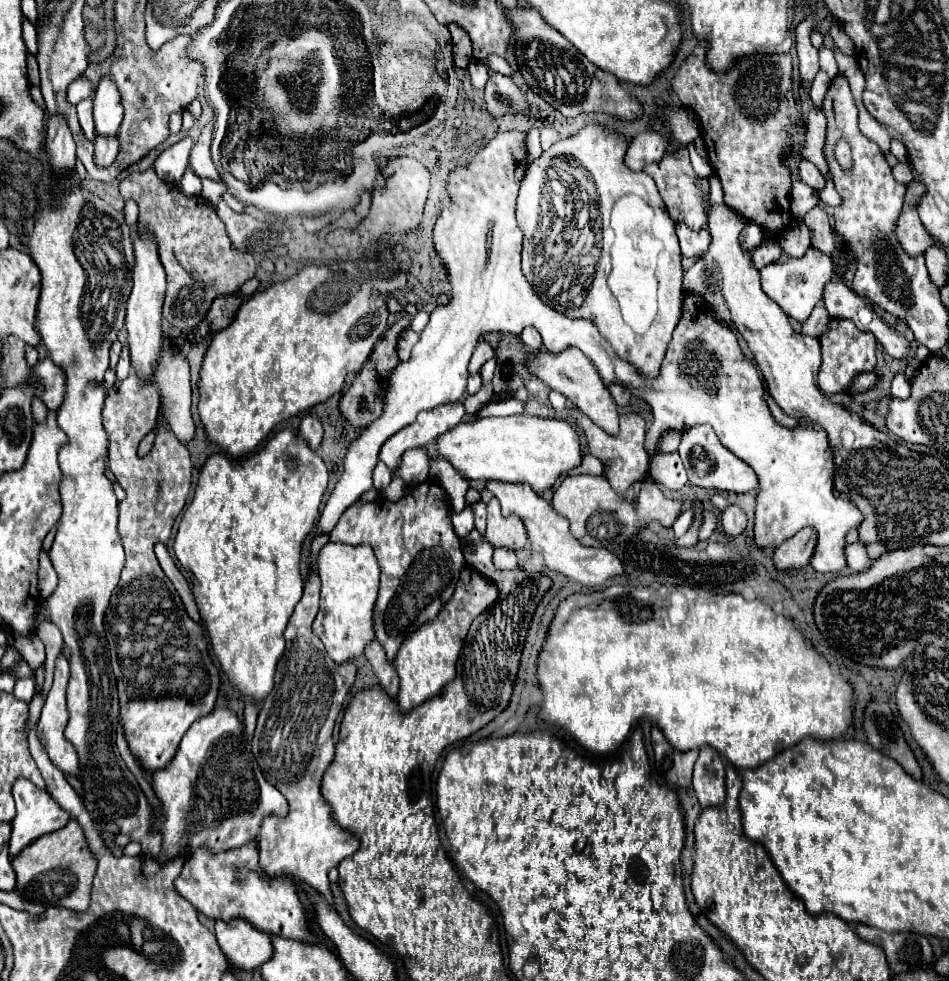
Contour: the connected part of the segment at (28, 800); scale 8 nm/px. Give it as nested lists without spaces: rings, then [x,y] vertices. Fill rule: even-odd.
[[[18,778],[12,786],[12,794],[16,800],[16,816],[12,820],[12,838],[10,838],[10,856],[16,856],[26,844],[30,844],[32,840],[40,838],[42,834],[48,834],[52,830],[58,830],[62,826],[68,824],[70,814],[66,810],[62,810],[52,796],[38,788],[36,784],[32,784],[28,778]]]

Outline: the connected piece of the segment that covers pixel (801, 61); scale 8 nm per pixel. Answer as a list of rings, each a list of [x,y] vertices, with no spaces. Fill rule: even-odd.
[[[824,12],[814,14],[812,18],[800,22],[794,30],[796,36],[796,52],[798,52],[798,66],[800,66],[800,78],[806,86],[812,84],[812,80],[818,74],[818,52],[816,48],[810,44],[810,30],[812,24],[816,24],[818,20],[824,20]]]

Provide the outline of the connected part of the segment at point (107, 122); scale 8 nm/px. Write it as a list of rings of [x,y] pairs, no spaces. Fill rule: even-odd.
[[[100,80],[100,86],[94,92],[94,122],[96,122],[96,134],[112,138],[118,134],[122,124],[122,104],[120,94],[116,92],[116,86],[112,82]]]

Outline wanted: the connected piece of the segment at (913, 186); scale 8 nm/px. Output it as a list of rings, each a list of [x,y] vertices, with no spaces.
[[[918,180],[908,184],[906,196],[904,196],[904,206],[902,206],[900,218],[894,228],[896,240],[900,242],[900,246],[904,248],[904,252],[908,256],[920,256],[932,244],[932,238],[924,230],[924,226],[918,218],[918,212],[916,212],[916,202],[922,196],[922,192],[924,192],[924,186]]]

